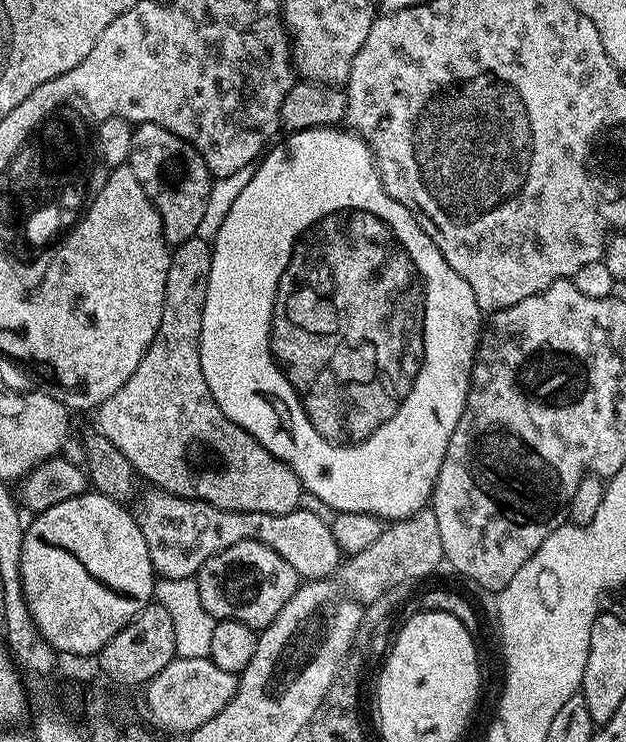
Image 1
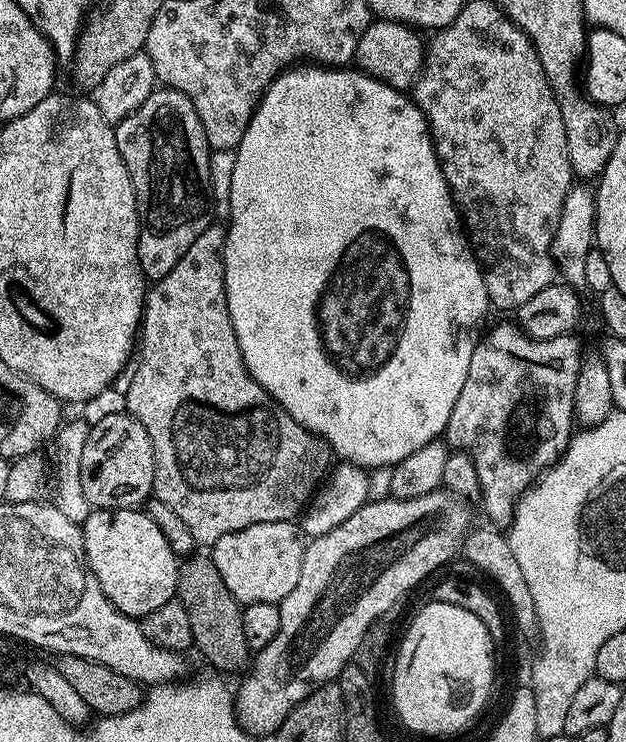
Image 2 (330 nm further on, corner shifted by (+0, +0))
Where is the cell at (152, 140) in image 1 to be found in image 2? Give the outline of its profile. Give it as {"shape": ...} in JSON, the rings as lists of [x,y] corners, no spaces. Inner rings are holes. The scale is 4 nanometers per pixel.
{"shape":[[[157,87],[119,124],[115,125],[118,154],[122,154],[122,162],[130,174],[130,182],[136,195],[136,213],[140,219],[138,234],[138,262],[145,277],[155,282],[166,278],[174,266],[178,266],[178,258],[190,250],[194,238],[202,234],[214,222],[212,191],[210,190],[210,166],[206,142],[206,134],[202,130],[202,122],[186,94],[175,92],[172,88]]]}

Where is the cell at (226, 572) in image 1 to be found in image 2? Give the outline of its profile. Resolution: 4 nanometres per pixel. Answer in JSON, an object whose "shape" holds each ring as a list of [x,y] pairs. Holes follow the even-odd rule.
{"shape":[[[291,520],[258,522],[254,526],[246,526],[246,530],[222,534],[222,538],[211,545],[210,555],[214,566],[218,566],[218,574],[222,574],[222,582],[226,582],[226,590],[234,594],[241,606],[254,602],[279,605],[286,594],[298,586],[305,543],[301,529]]]}

